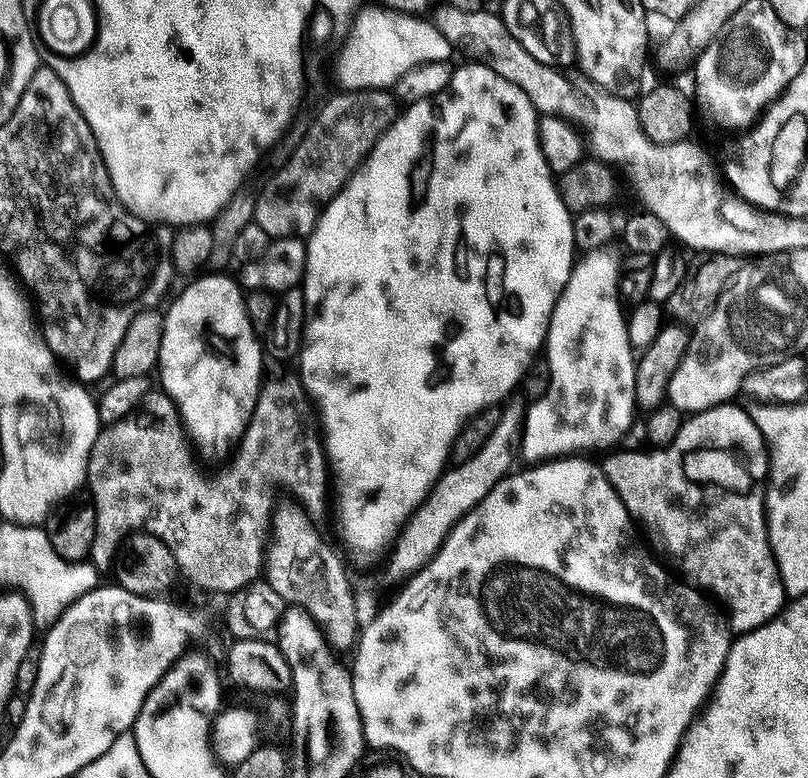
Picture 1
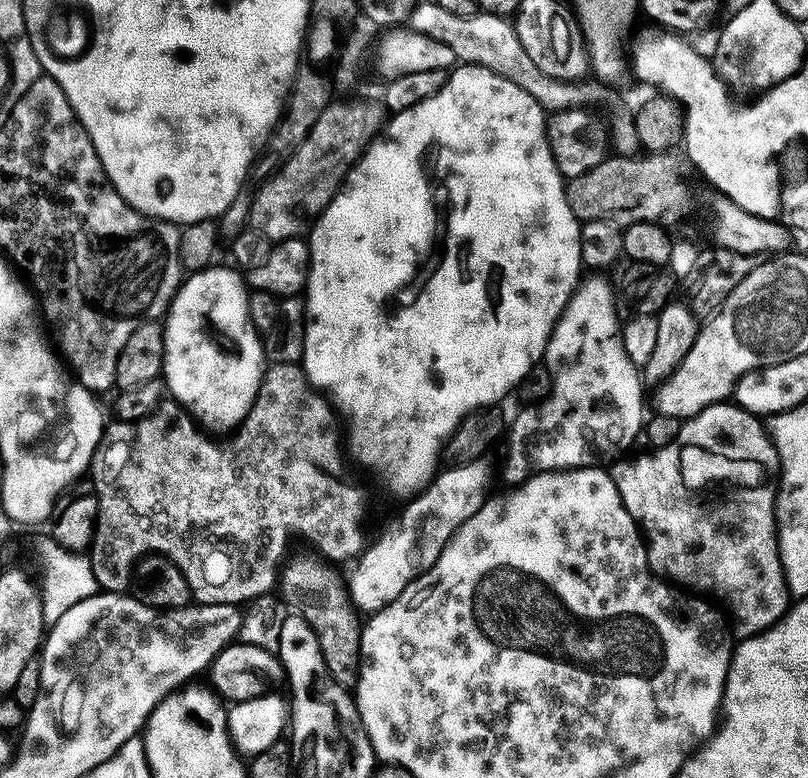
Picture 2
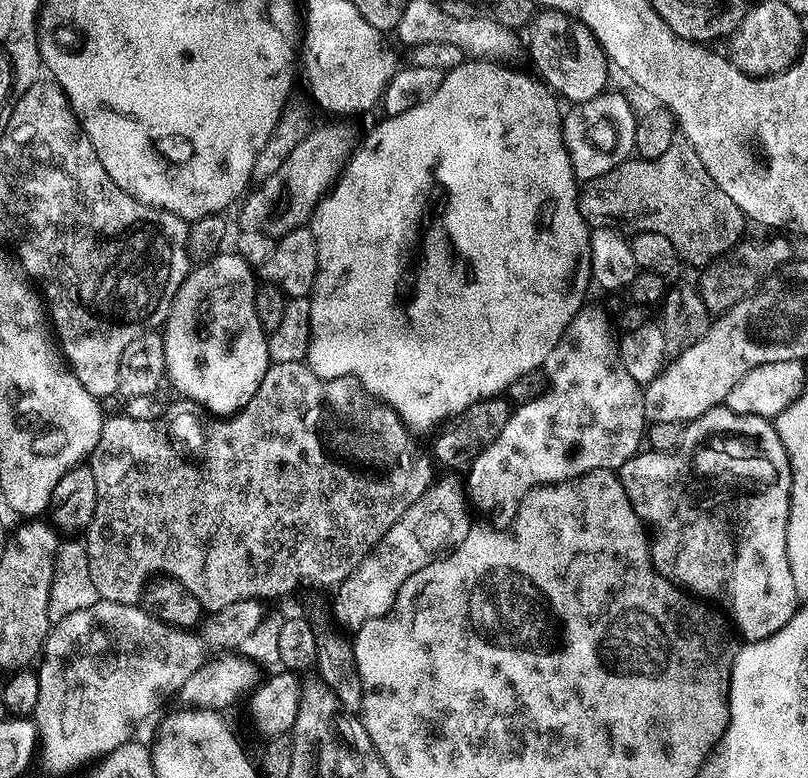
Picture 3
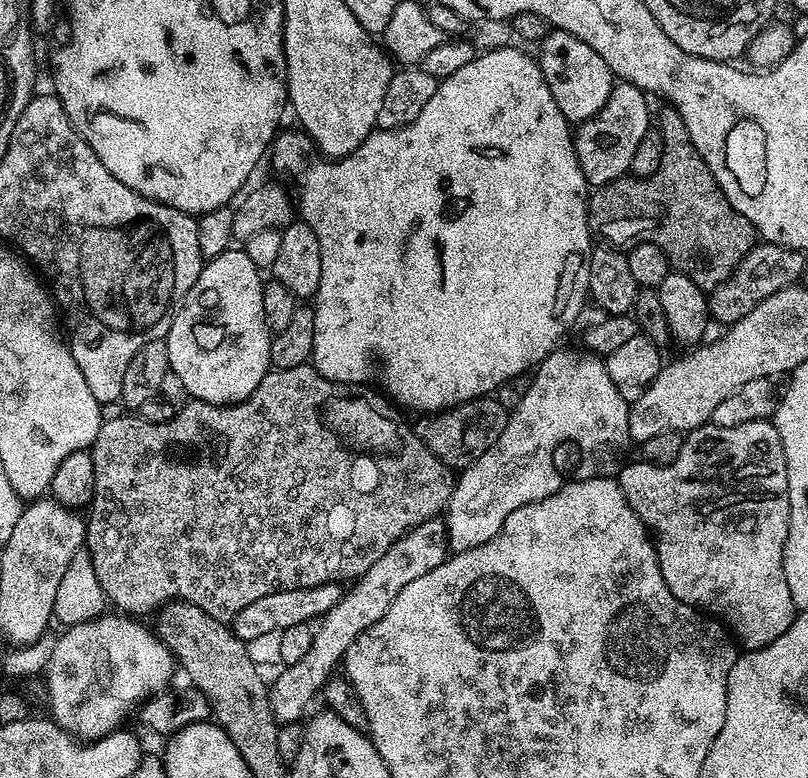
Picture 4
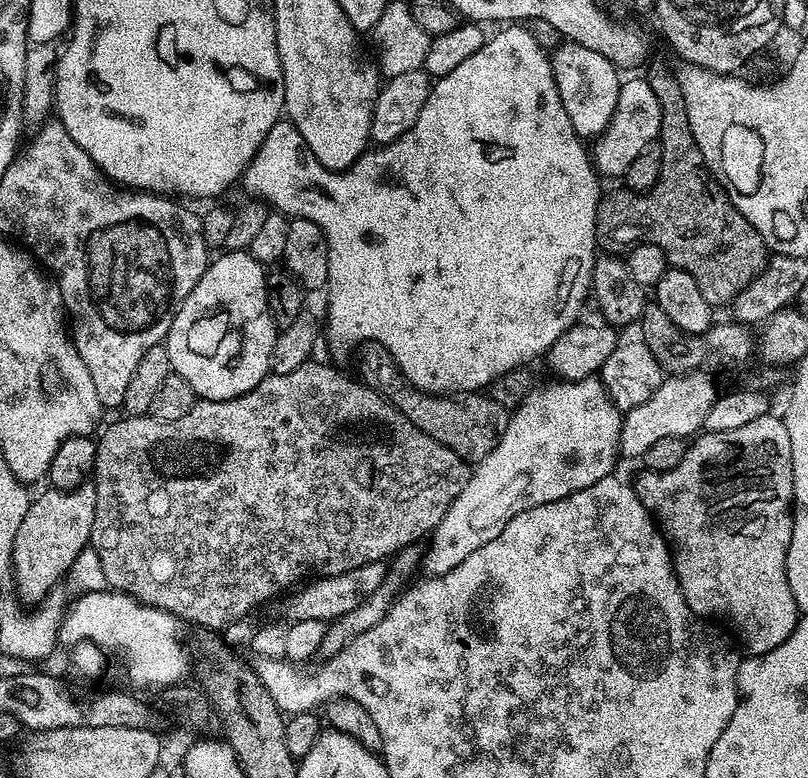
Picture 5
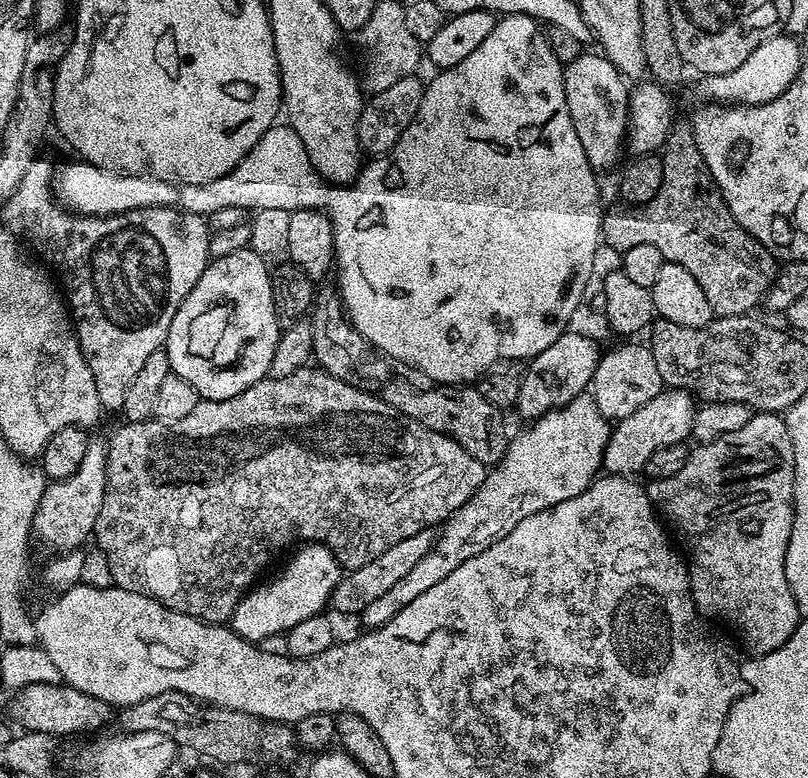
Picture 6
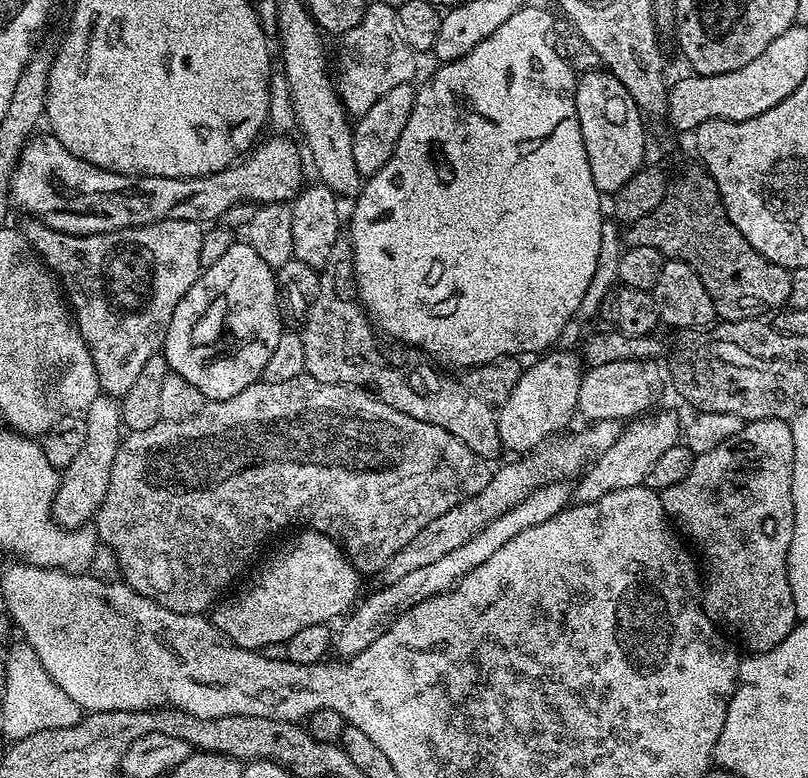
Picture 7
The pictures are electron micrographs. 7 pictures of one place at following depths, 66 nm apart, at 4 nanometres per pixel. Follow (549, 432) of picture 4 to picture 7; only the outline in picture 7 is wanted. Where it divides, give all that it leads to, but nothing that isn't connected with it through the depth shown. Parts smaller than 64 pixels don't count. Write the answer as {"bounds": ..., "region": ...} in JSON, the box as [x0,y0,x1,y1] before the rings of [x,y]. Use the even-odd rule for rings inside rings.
{"bounds":[335,482,570,658],"region":[[[549,482],[537,492],[531,492],[522,502],[518,502],[518,506],[514,506],[506,514],[490,522],[470,542],[466,542],[466,546],[458,546],[458,550],[443,555],[438,562],[434,562],[434,566],[422,566],[418,570],[413,570],[411,574],[398,578],[398,582],[384,584],[377,592],[372,592],[369,596],[367,593],[352,611],[343,617],[339,625],[341,628],[335,629],[335,651],[340,651],[337,653],[344,658],[357,656],[362,650],[366,650],[366,646],[370,646],[370,642],[382,638],[382,634],[386,634],[389,626],[402,613],[410,611],[420,602],[426,602],[432,596],[449,592],[462,577],[470,574],[470,570],[474,570],[474,566],[482,566],[482,562],[486,562],[486,558],[490,558],[494,550],[506,546],[506,542],[514,538],[514,534],[522,534],[522,530],[530,530],[530,526],[538,526],[538,522],[546,522],[554,518],[554,514],[561,512],[569,500],[570,488],[567,483]]]}

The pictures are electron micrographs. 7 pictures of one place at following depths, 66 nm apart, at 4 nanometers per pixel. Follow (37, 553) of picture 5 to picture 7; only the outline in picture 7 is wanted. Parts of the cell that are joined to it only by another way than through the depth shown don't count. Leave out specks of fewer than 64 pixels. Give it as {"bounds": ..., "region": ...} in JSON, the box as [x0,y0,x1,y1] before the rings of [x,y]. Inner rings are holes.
{"bounds":[52,394,122,528],"region":[[[107,394],[96,396],[84,413],[84,421],[85,443],[70,466],[63,469],[60,486],[52,503],[53,517],[63,528],[85,527],[95,517],[102,498],[106,498],[106,490],[110,486],[110,470],[114,470],[114,454],[118,454],[122,439],[120,400]]]}

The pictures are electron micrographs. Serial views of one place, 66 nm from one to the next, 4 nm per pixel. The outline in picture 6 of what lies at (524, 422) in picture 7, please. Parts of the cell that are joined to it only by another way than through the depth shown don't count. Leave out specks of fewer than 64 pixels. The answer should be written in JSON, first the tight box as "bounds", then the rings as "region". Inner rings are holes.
{"bounds":[514,330,602,422],"region":[[[566,330],[546,350],[534,356],[529,361],[529,368],[523,378],[520,378],[514,406],[516,411],[526,418],[525,421],[530,422],[554,408],[569,404],[589,389],[594,370],[597,369],[602,355],[602,348],[599,348],[592,337],[572,331]]]}

